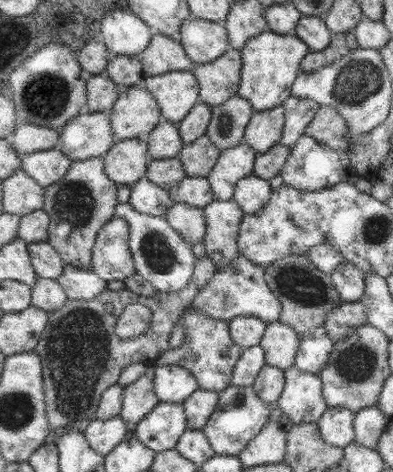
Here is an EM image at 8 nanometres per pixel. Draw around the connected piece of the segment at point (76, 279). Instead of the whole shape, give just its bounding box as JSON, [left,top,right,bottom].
[57,264,109,300]

